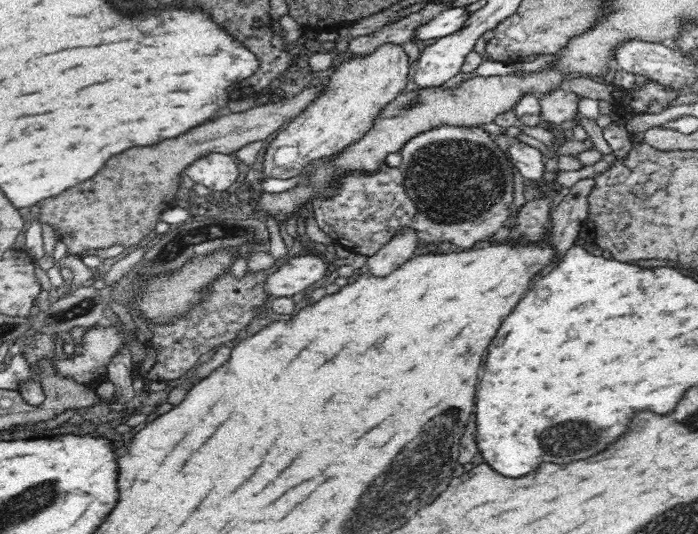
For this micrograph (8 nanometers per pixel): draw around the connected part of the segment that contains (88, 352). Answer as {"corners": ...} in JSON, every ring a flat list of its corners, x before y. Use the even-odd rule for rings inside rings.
{"corners":[[98,326,98,328,92,328,92,330,88,330,88,332,84,334,84,342,86,342,86,344,84,344,82,354,80,354,80,356,74,356,74,358,70,358,70,360,54,360,54,366,56,366,58,374,70,376,72,380,76,380,76,382,80,382,80,384,84,384,84,386,94,384,92,388,96,388,96,384,100,382,100,380,98,380,100,374,106,372,106,364,108,364,110,358,118,352,118,348,124,344,124,340,126,340,126,336,124,336,124,334,118,334,118,328,114,328,114,326,106,326,106,328]]}

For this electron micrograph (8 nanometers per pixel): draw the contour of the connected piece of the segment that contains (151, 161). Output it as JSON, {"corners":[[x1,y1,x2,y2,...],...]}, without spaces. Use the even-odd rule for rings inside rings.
{"corners":[[317,83,292,96,292,99,286,97,278,102,250,108,248,112,222,116,208,124,200,124,200,128,192,128,192,132,186,132,184,136,162,140,152,148,130,148,112,156,92,180,41,200,38,204,41,208,40,224,50,224,58,240,66,244,72,255,89,248,108,248,116,243,124,247,140,246,144,238,154,232,161,213,176,205,179,175,196,159,212,153,229,155,250,142,263,142,316,102,322,89,323,84],[72,222,76,224,76,232,72,232]]}

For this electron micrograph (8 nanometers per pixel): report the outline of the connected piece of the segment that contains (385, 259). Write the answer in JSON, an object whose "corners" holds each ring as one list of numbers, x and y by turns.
{"corners":[[402,227,380,250,375,251,366,261,368,271,374,276,388,276,400,264,412,258,418,250,419,236,412,228]]}

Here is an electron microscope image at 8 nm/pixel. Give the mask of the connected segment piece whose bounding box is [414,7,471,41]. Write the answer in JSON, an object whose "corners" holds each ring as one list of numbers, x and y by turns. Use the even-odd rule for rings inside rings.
{"corners":[[466,7,444,8,438,16,435,16,426,24,418,26,416,32,414,32,414,38,422,41,431,38,439,39,453,32,458,32,464,26,464,22,468,20,470,14]]}

